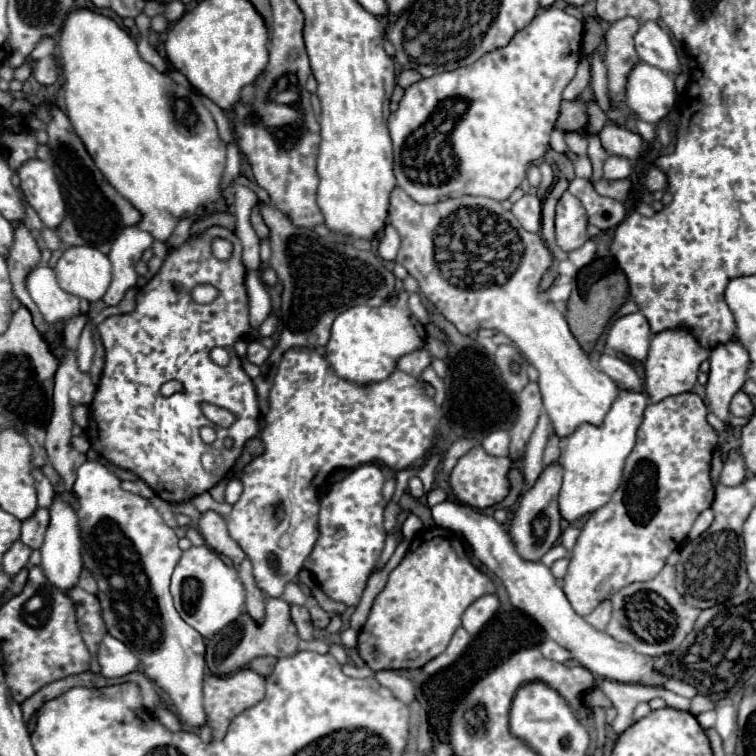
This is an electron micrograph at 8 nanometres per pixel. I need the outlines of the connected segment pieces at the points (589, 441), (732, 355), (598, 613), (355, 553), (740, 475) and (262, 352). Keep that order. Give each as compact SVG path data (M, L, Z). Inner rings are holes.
M620 388L618 398L614 400L612 408L608 410L600 426L580 424L566 438L566 450L560 458L560 464L564 468L564 482L558 496L560 514L564 516L564 520L574 522L584 514L594 512L596 508L604 506L610 500L612 492L616 492L616 488L620 486L624 460L636 444L636 432L642 424L642 414L646 406L648 406L648 396L644 392L632 392Z
M736 342L720 344L710 352L710 376L706 384L706 400L712 414L728 422L730 402L746 382L748 354Z
M606 600L602 604L602 610L594 610L594 612L590 612L586 616L586 622L590 626L594 626L596 630L604 630L606 624L608 624L608 620L610 620L610 612L612 612L612 604L610 604L610 600Z
M362 464L344 480L336 482L320 502L320 536L304 562L304 568L314 576L318 588L346 606L356 606L362 598L366 582L384 548L386 532L382 530L382 486L384 474L374 464Z
M730 452L726 462L724 462L724 470L720 474L720 484L724 486L738 486L746 476L746 468L744 468L744 460L738 452Z
M258 340L248 342L248 356L246 356L246 358L248 358L252 364L260 366L268 356L270 356L270 350L268 350L268 348L264 348Z

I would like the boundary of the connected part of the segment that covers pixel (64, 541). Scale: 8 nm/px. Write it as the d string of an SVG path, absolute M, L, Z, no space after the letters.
M56 498L50 506L50 526L46 530L46 538L44 538L44 546L40 548L42 552L42 570L46 574L46 578L64 594L68 594L68 590L72 590L78 584L78 576L82 570L82 556L80 556L80 530L78 530L78 518L76 512L70 504L62 502L60 498Z

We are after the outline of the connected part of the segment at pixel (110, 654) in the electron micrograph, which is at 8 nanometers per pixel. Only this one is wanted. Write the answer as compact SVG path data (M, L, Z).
M106 634L100 642L98 662L102 666L102 674L106 678L118 678L134 672L138 668L138 658L126 648L124 642Z

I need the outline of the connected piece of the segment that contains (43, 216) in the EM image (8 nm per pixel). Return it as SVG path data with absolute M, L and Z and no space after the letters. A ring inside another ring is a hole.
M32 158L20 166L18 178L26 200L36 210L44 226L56 228L64 216L64 200L52 166L44 160Z

